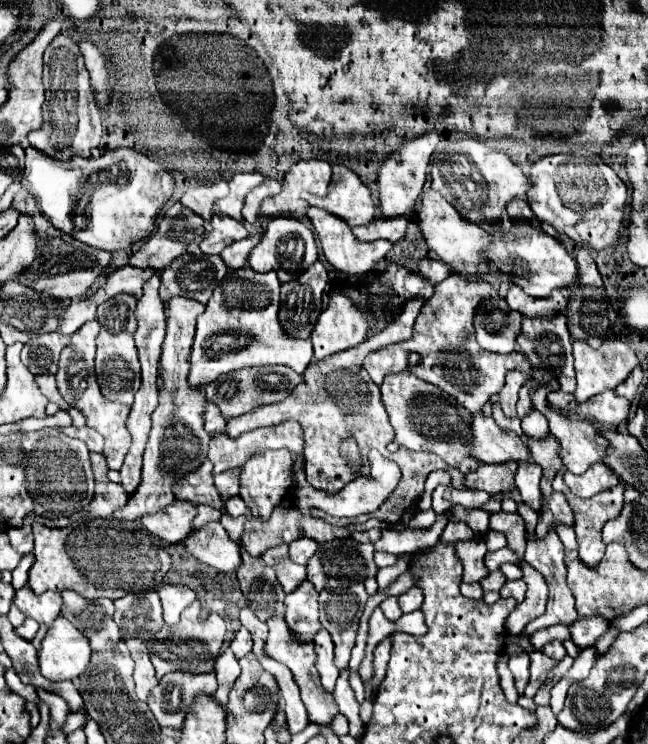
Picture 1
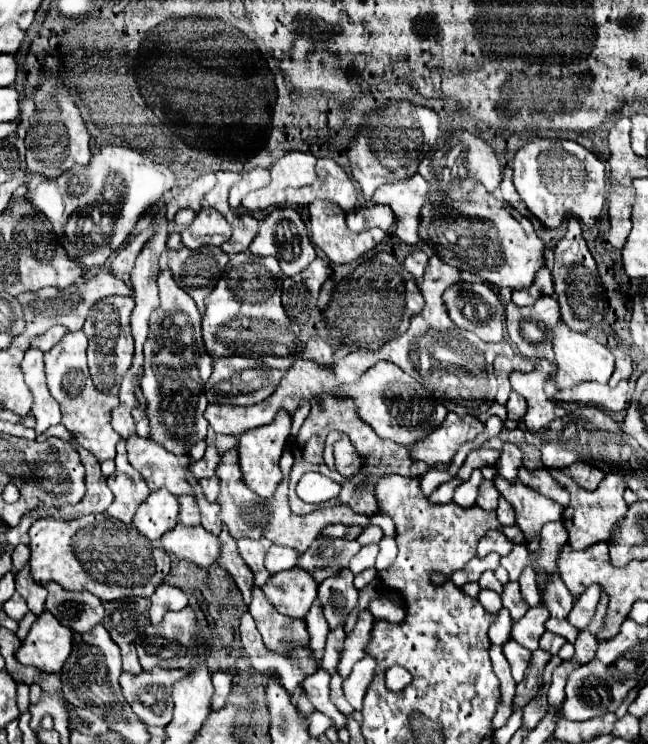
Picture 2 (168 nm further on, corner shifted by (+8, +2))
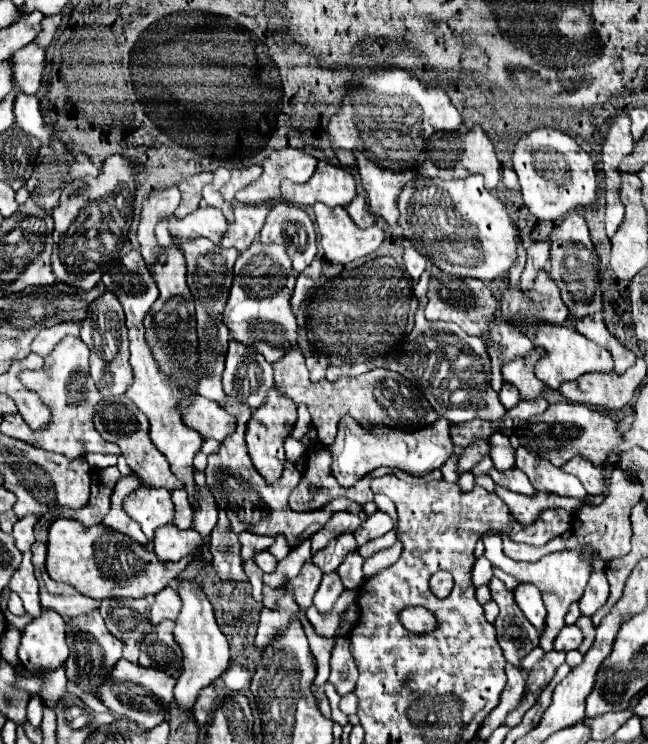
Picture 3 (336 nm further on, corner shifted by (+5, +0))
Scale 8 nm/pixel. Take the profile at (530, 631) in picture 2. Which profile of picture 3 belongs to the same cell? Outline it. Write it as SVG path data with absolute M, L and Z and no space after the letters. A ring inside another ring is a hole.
M484 536L484 546L486 546L486 552L484 556L498 568L502 568L506 574L514 576L516 580L520 582L530 582L534 584L540 592L542 592L542 600L544 600L544 606L546 606L546 628L540 632L540 648L544 652L552 650L552 642L556 638L556 634L562 630L564 626L564 616L568 612L568 606L576 600L580 600L584 588L586 588L586 582L588 582L588 576L590 576L590 564L586 560L582 560L582 552L584 548L576 548L576 550L562 550L562 552L554 552L554 554L546 554L542 560L538 562L516 562L516 560L510 560L508 556L504 556L502 552L502 546L500 546L500 536Z

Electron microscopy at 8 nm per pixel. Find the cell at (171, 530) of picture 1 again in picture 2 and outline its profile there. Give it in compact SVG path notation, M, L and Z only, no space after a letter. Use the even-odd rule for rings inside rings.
M155 490L139 504L133 524L149 540L159 540L167 530L175 528L179 514L179 502L167 490Z

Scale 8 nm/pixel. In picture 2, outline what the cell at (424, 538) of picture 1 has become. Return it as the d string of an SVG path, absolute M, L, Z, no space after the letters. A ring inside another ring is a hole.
M369 524L369 526L363 528L363 532L361 532L361 536L357 538L357 542L359 542L361 546L365 546L365 544L377 544L377 542L381 542L381 538L383 538L383 530L381 530L379 526Z

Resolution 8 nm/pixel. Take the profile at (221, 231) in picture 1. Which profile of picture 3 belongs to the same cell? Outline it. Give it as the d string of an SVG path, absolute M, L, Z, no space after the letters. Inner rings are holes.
M204 206L186 218L170 218L170 234L176 240L196 240L208 238L212 242L220 242L228 224L224 214L218 208Z

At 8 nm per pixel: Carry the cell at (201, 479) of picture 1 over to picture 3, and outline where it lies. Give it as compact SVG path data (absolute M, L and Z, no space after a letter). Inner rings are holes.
M114 396L114 398L106 398L102 402L98 402L96 406L96 414L94 414L94 424L96 430L102 432L102 438L108 442L116 442L128 462L128 466L138 474L138 478L154 488L166 488L166 490L176 490L176 488L184 488L184 484L170 472L170 464L166 460L166 456L162 456L162 452L158 452L158 448L154 448L154 444L148 438L148 420L146 416L126 398L126 396Z

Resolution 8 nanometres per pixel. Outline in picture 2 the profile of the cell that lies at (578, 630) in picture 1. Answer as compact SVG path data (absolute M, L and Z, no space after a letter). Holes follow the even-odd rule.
M599 584L589 586L589 588L575 600L575 606L573 606L573 610L571 610L571 614L569 614L567 620L569 620L575 628L583 630L583 628L591 622L591 618L593 618L593 614L595 614L599 596L601 596L601 586L599 586Z

